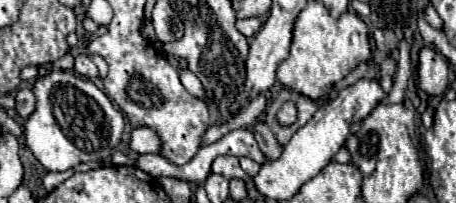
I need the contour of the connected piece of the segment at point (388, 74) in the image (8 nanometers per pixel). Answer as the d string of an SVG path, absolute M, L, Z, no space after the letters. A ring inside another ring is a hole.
M387 56L385 60L381 60L381 64L379 64L379 74L381 74L379 76L379 82L383 84L383 90L385 92L391 90L391 82L393 82L395 70L397 70L397 64L395 64L395 60L391 56Z

